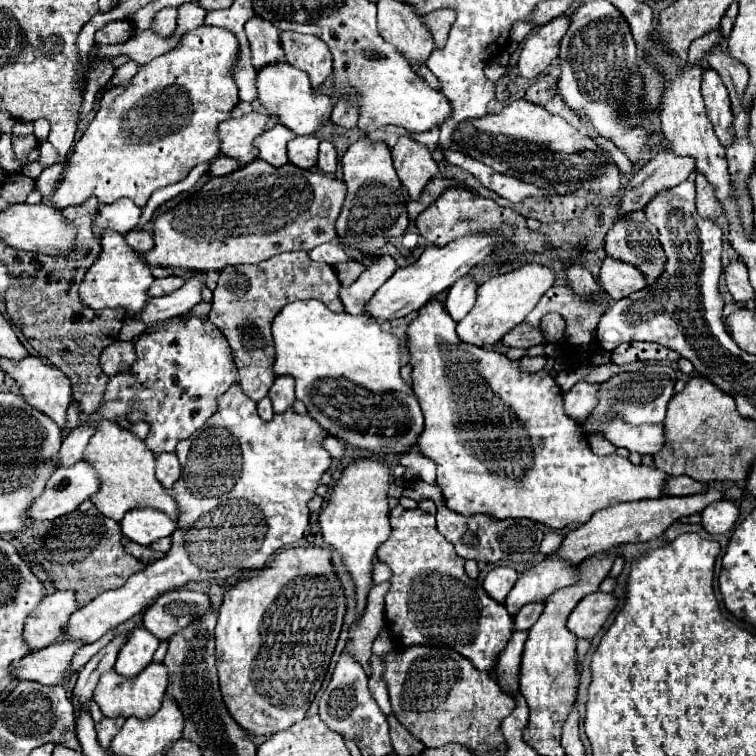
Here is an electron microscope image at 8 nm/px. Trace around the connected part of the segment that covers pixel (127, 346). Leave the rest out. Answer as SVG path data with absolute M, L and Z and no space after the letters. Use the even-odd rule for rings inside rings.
M113 341L109 347L101 353L101 369L107 375L113 375L125 365L131 365L135 361L135 345L133 341Z

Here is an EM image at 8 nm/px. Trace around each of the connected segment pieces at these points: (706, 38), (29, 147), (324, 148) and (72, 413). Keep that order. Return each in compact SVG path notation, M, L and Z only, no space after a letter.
M711 31L711 33L707 33L707 35L703 35L701 39L695 39L693 43L691 43L691 47L689 47L689 63L701 63L703 67L707 67L707 61L705 61L705 51L709 51L713 45L715 45L715 41L717 41L717 31Z
M11 133L11 143L13 143L15 159L21 163L21 167L27 165L29 151L33 151L33 149L39 147L39 141L37 141L37 137L33 133L31 135L13 135Z
M321 141L321 145L319 145L317 167L325 173L335 173L335 169L337 169L337 153L329 141Z
M73 401L73 403L69 405L69 411L67 411L67 429L63 429L63 435L67 435L67 433L77 425L79 417L81 417L81 409L79 409L77 401Z

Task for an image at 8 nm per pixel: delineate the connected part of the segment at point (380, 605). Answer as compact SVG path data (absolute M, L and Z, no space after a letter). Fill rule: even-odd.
M383 581L379 585L373 585L369 599L367 599L367 609L363 617L359 617L351 631L349 631L349 643L347 651L355 655L355 659L363 665L365 673L369 675L369 657L371 657L371 645L375 637L383 631L385 627L385 595L391 589L391 581Z

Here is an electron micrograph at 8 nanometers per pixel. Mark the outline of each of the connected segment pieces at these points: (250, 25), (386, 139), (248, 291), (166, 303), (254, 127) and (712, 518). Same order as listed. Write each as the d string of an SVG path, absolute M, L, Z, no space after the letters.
M253 17L245 25L245 33L251 47L251 63L257 71L265 65L285 61L285 53L279 41L281 29L277 29L273 23Z
M385 125L385 127L379 127L377 131L369 133L367 139L369 139L369 141L383 141L383 143L387 143L389 147L393 147L403 133L405 133L405 135L411 135L411 133L407 133L405 129L399 129L399 127L395 127L395 125Z
M289 251L255 265L235 265L219 271L209 321L225 333L241 377L239 383L247 397L253 401L263 399L275 381L275 347L271 337L271 321L281 311L281 307L299 299L317 299L331 307L331 311L345 313L339 299L339 289L341 281L337 271L327 263L313 261L307 251Z
M191 277L175 293L169 293L169 295L151 299L151 303L145 305L143 313L137 319L141 319L147 325L151 325L155 321L163 321L163 319L169 319L169 317L183 315L183 313L187 313L191 307L195 307L201 301L203 287L205 287L205 281L203 279Z
M251 111L239 119L231 117L219 125L221 153L241 161L243 165L257 157L253 141L267 129L271 129L279 119L271 113Z
M721 499L721 501L715 501L711 505L707 505L701 513L703 521L703 529L711 535L721 535L721 533L727 533L733 529L737 517L739 517L739 507L735 505L735 501L729 501L729 499Z

